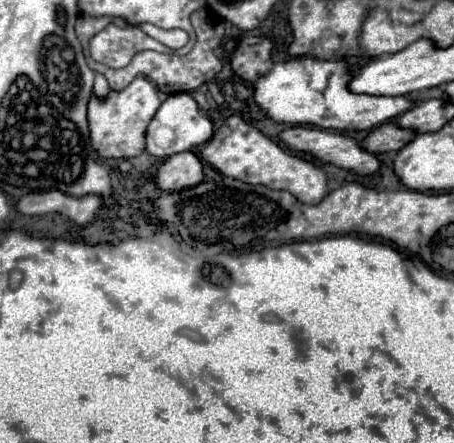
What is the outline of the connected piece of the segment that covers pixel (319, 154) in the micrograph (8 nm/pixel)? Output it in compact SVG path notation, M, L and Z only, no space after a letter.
M295 125L295 127L289 127L289 129L283 129L279 133L279 139L285 141L293 151L307 151L307 153L313 153L317 159L321 159L323 163L333 163L337 167L343 167L343 169L351 169L359 175L371 175L379 169L379 159L361 149L359 143L351 137L351 135L345 135L345 133L339 133L339 131L329 131L329 129L317 129L317 127L303 127L303 125Z

